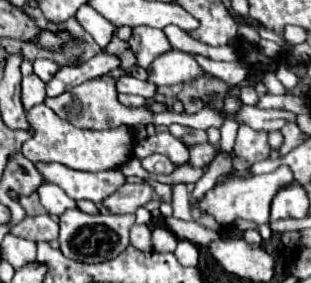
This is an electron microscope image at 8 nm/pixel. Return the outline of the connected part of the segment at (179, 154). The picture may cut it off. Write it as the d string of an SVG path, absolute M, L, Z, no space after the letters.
M158 132L154 136L146 136L144 140L134 142L134 156L146 158L150 154L164 154L174 164L186 164L188 162L188 148L174 138L170 132Z

